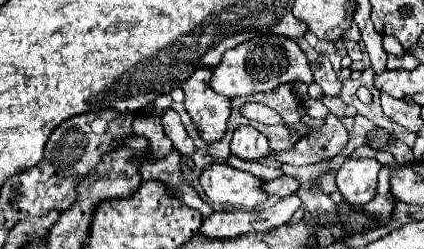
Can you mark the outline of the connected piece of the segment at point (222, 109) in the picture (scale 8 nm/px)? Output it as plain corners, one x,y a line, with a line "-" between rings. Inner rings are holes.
198,68
184,84
186,110
192,116
200,136
206,142
216,142
226,132
226,120
232,110
232,98
218,96
210,88
212,68

